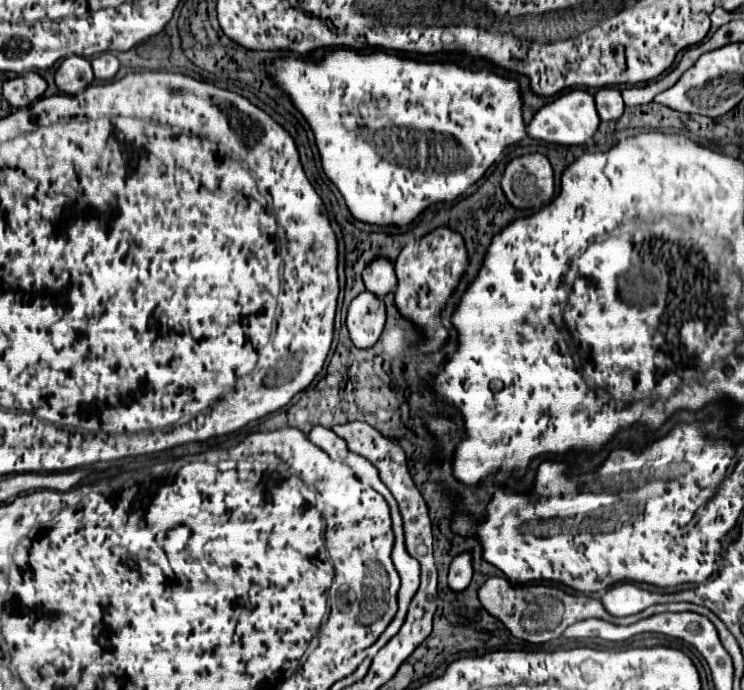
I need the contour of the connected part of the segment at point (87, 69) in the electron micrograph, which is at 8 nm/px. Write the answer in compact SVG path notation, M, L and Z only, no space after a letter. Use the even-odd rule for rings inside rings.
M68 57L56 71L56 87L62 93L78 93L84 91L94 81L92 67L88 59L82 57Z

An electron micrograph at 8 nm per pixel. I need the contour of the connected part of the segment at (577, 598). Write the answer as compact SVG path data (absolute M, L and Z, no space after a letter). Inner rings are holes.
M490 577L480 589L478 589L478 597L480 603L484 605L484 609L488 613L492 613L496 619L500 619L508 631L524 641L530 643L546 643L552 641L556 637L560 637L566 627L570 627L572 623L580 621L580 619L588 619L588 617L598 617L598 619L606 619L610 623L620 623L620 625L628 625L628 623L636 623L638 617L634 615L634 619L628 617L614 617L610 615L602 601L594 595L584 595L584 593L566 593L564 589L556 587L556 585L518 585L518 583L508 583L506 577Z

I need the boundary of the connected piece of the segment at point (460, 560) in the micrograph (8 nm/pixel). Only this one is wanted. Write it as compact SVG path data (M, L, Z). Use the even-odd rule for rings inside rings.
M472 551L456 556L449 567L448 586L453 591L462 591L472 581Z

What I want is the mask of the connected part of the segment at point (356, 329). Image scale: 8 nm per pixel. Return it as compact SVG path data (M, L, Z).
M362 291L350 303L346 319L352 343L360 349L372 347L382 333L384 321L386 321L384 301L370 291Z

